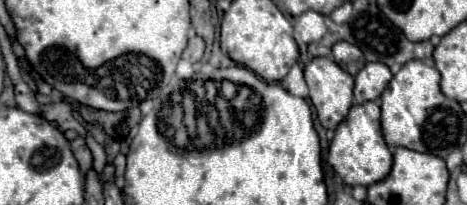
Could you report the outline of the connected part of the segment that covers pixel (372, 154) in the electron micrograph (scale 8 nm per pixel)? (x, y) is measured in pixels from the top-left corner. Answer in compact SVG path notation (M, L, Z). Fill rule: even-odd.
M368 101L362 105L354 105L346 119L336 127L336 135L330 143L328 163L342 177L342 181L350 187L362 185L370 187L382 181L392 169L392 153L384 143L380 129L380 105L376 101Z

